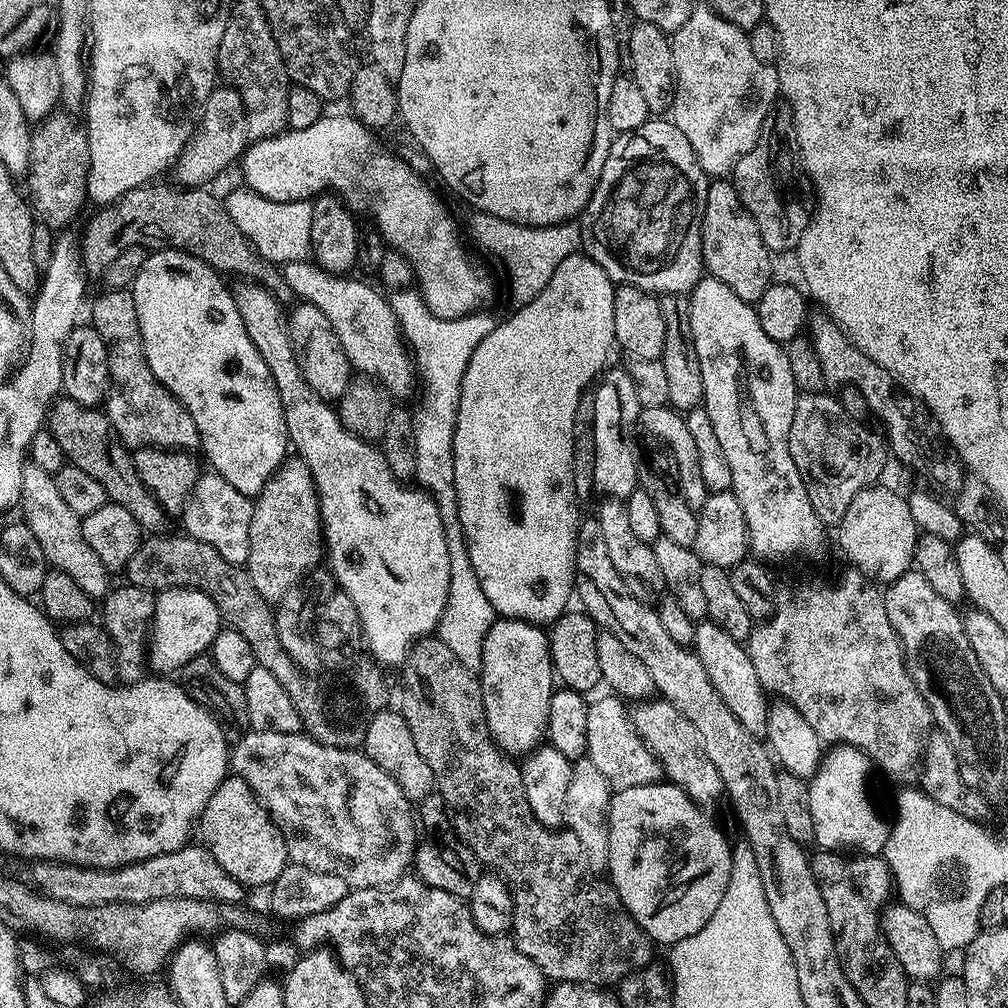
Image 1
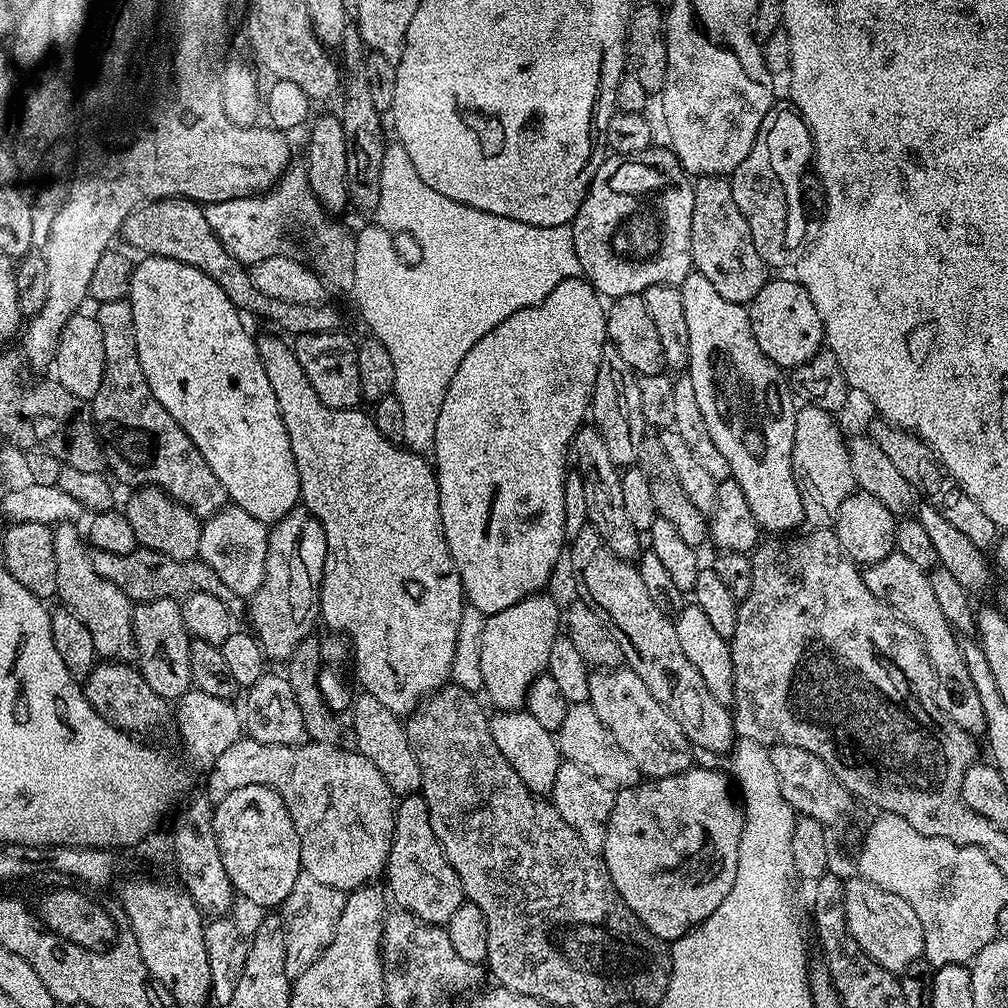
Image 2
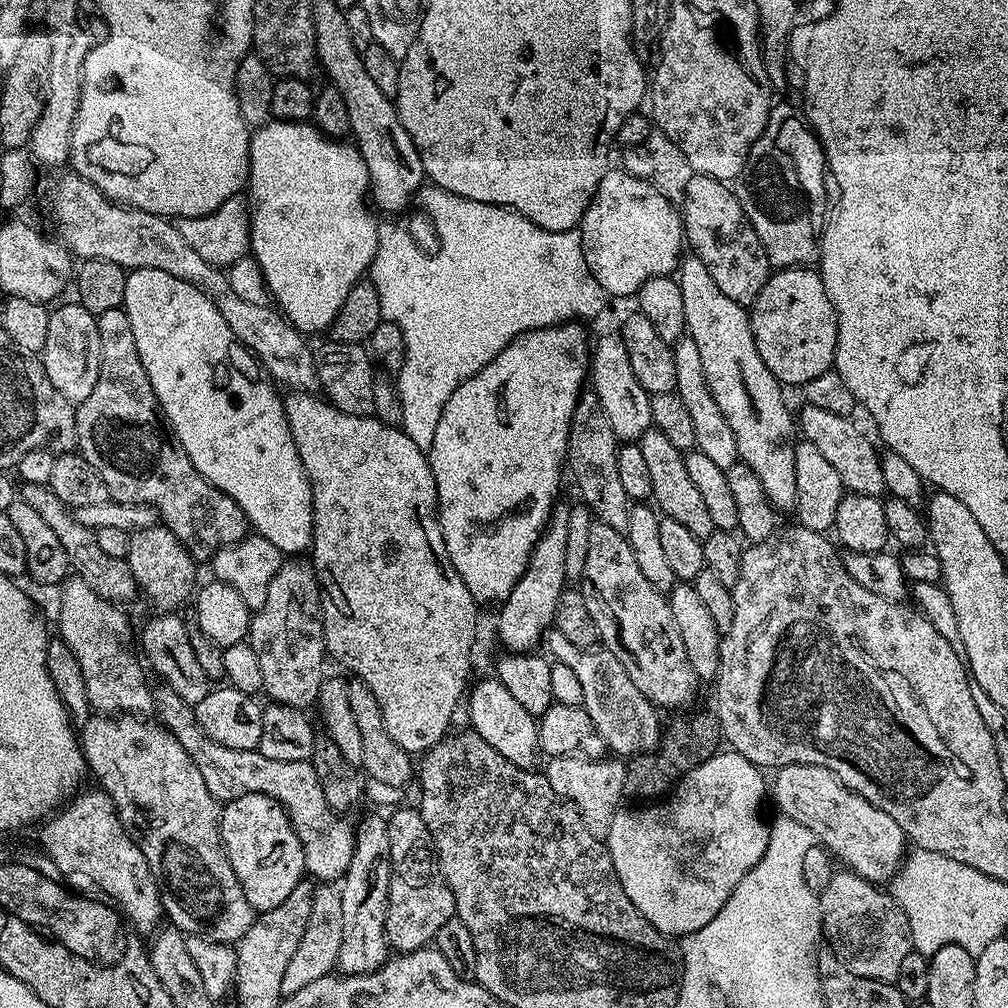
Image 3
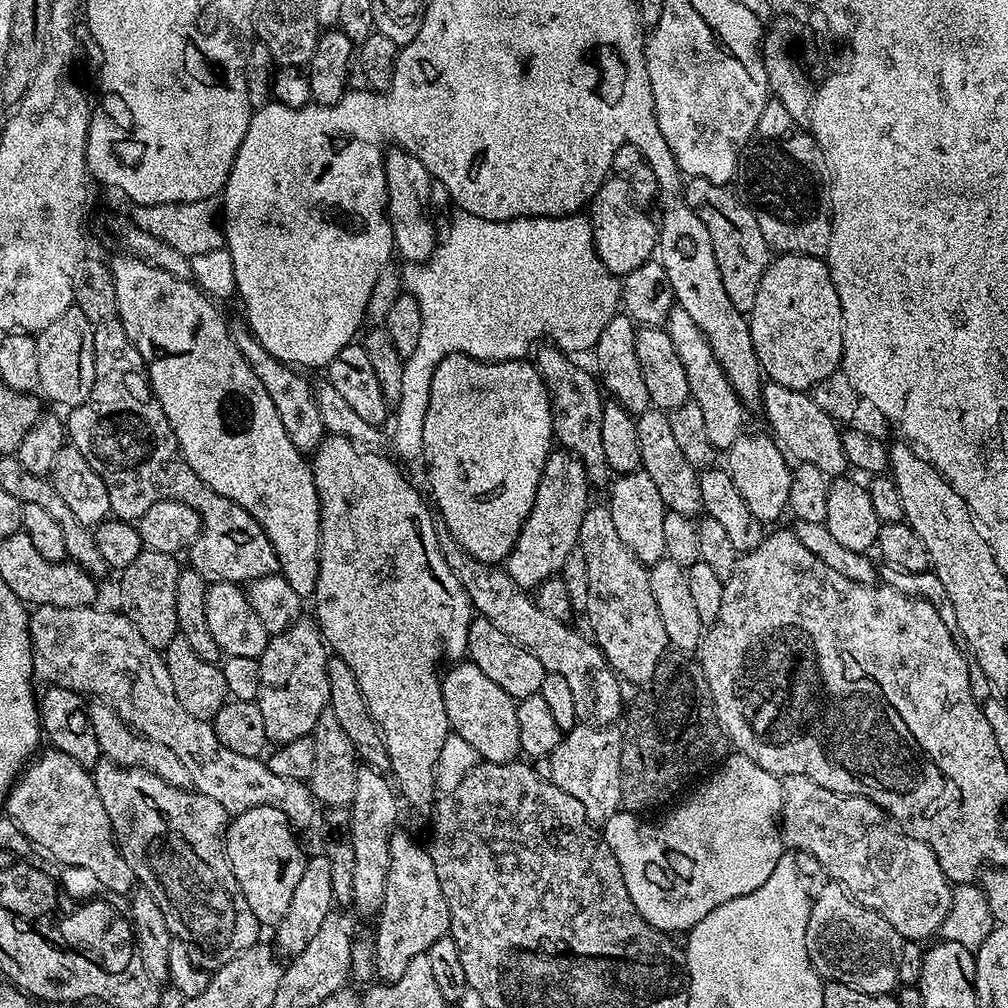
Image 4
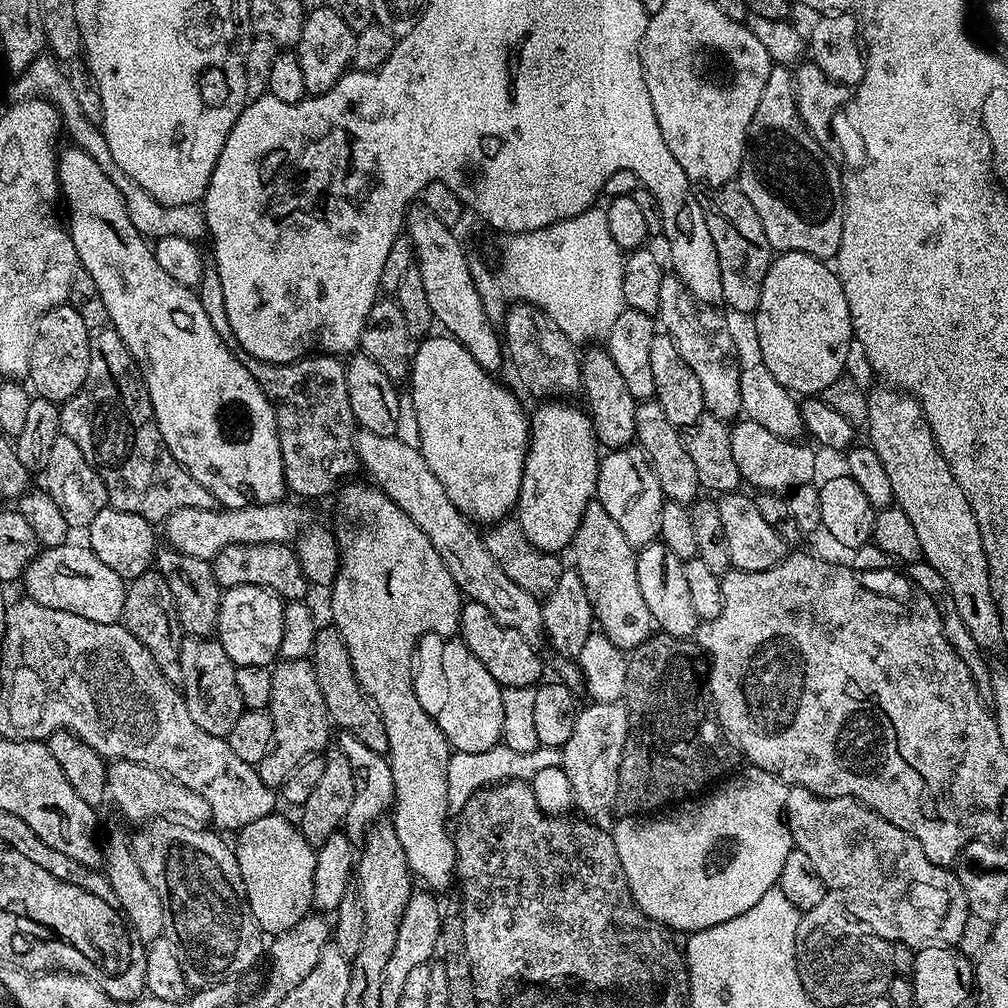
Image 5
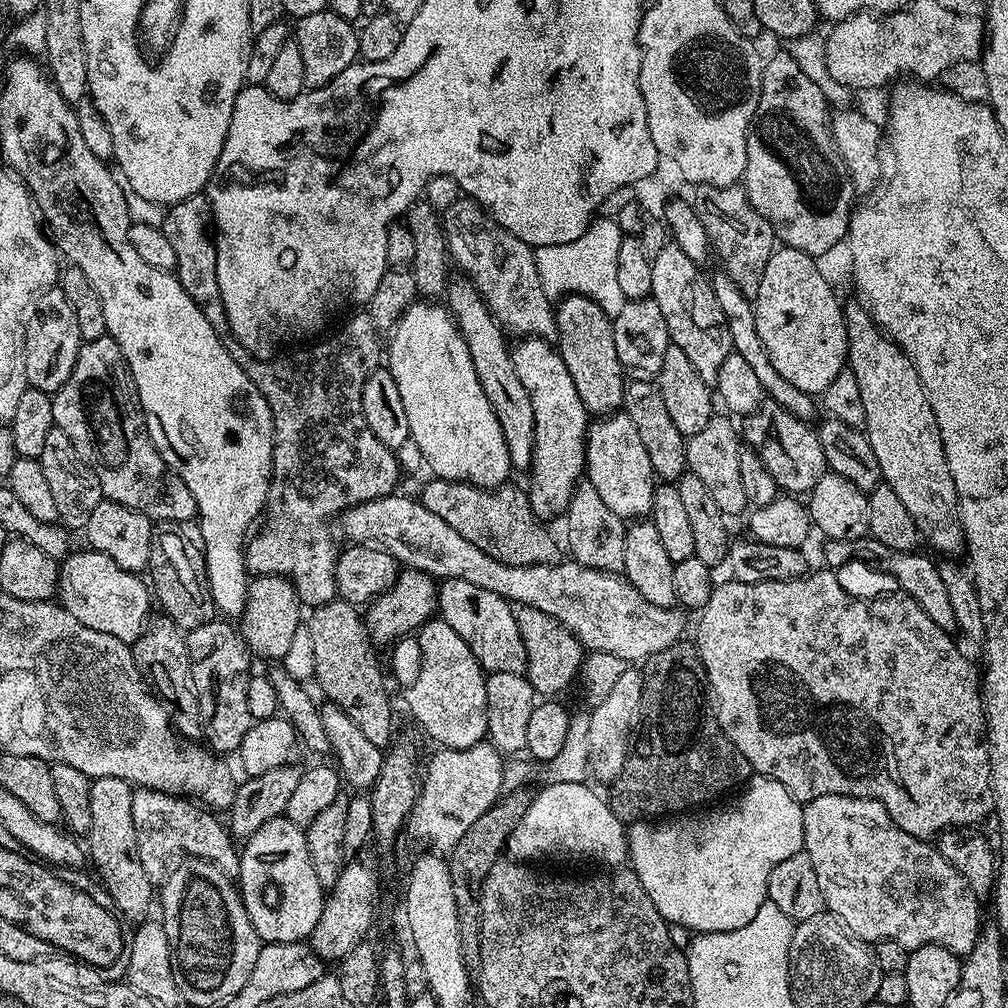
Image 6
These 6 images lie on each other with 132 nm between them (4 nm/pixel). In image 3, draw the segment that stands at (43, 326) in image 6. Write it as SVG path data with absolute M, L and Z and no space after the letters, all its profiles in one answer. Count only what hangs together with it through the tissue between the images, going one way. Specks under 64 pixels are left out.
M78 302L57 303L49 314L49 330L42 351L46 378L54 382L54 390L62 394L73 406L90 398L102 366L102 342L98 342L98 322L94 313Z

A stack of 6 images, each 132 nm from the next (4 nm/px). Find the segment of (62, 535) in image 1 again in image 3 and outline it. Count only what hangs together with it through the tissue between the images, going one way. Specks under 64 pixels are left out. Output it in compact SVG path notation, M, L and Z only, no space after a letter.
M72 574L64 581L60 592L60 632L59 639L64 640L78 658L82 666L82 678L86 678L86 694L93 709L100 714L148 714L154 708L154 692L148 689L148 680L144 677L145 665L136 661L136 656L128 652L128 635L132 628L128 625L128 616L119 603L103 600L81 576Z

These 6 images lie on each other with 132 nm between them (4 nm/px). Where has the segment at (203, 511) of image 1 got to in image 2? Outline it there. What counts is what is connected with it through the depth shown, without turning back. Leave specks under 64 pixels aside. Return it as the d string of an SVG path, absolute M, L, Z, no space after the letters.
M229 503L203 521L199 559L210 566L210 570L214 570L214 574L218 574L218 578L222 578L222 582L226 582L230 590L234 590L234 594L251 598L258 586L262 586L269 531L269 525L258 522L258 518L246 514L246 510Z

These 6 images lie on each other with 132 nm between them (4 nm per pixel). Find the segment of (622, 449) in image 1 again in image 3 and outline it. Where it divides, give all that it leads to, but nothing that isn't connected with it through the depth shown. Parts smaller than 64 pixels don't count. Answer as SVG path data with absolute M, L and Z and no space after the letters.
M620 335L600 336L597 340L595 337L594 351L590 356L590 384L598 402L602 402L602 410L606 410L606 418L610 418L610 430L614 430L617 441L639 441L640 435L653 427L651 399L634 378L630 354L626 354Z

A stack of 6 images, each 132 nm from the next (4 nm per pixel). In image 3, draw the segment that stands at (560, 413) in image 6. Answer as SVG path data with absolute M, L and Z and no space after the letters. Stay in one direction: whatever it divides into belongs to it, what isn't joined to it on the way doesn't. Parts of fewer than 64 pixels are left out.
M553 507L552 519L538 538L536 549L530 554L530 562L518 578L510 598L499 605L500 617L496 620L496 632L500 635L503 646L509 652L532 652L535 644L545 639L546 633L553 627L556 619L558 598L566 591L566 526L568 525L568 508Z

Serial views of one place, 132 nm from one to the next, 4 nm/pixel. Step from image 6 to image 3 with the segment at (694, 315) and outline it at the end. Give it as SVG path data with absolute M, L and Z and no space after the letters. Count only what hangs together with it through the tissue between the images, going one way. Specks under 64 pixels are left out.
M685 334L676 341L672 349L674 358L674 374L676 375L677 394L686 405L686 414L690 414L690 426L694 430L695 451L706 454L722 469L734 466L740 458L738 442L734 442L734 432L730 424L718 410L718 402L714 402L714 394L710 394L710 386L706 382L706 374L702 370L702 358L698 355L698 346L694 346L692 337Z

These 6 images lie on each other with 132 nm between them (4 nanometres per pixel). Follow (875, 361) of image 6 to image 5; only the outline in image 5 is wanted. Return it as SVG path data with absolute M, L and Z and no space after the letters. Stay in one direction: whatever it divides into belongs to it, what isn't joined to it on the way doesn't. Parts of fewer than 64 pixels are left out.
M892 386L880 387L884 388L871 389L868 392L867 443L876 451L878 458L882 458L882 466L890 478L895 507L903 510L906 518L910 518L918 534L918 542L922 542L923 559L931 568L938 570L938 574L942 574L947 595L952 597L954 606L958 606L958 618L966 622L966 630L970 630L974 642L978 642L978 646L985 650L996 648L1005 637L1002 634L996 599L990 586L990 570L978 522L968 501L968 495L964 493L962 486L958 486L954 474L948 469L946 458L938 450L934 434L915 396L909 396L907 392Z

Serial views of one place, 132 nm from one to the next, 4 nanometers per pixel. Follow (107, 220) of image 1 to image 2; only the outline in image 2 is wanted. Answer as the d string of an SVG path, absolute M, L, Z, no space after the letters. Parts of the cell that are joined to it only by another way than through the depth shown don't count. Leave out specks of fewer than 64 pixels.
M162 199L156 203L140 207L126 218L121 228L121 239L144 256L170 257L186 265L202 270L214 278L230 298L233 305L243 313L254 314L280 326L290 336L302 333L324 333L337 331L341 327L342 316L338 309L328 302L300 304L282 302L269 298L253 284L249 269L240 264L210 229L204 208L196 201L188 199Z

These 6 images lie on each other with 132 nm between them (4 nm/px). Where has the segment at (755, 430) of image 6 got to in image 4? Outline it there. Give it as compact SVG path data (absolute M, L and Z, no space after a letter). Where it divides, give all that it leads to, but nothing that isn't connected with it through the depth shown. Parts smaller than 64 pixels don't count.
M745 434L738 438L738 442L734 442L734 446L726 449L726 456L728 473L730 478L734 478L734 486L738 486L738 494L742 494L742 502L746 502L746 510L750 510L750 514L754 514L754 518L758 518L761 524L772 526L786 512L790 498L794 468L784 449L771 435Z

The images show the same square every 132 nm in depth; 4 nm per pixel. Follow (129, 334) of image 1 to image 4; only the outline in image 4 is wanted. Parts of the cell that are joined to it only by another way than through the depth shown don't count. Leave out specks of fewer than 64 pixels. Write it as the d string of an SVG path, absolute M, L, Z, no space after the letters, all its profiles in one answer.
M111 316L105 320L95 321L94 324L94 386L90 390L90 398L86 398L84 404L80 404L77 408L71 409L66 416L66 436L67 439L77 448L82 450L82 454L86 458L86 462L90 462L90 466L94 466L94 470L102 478L102 482L106 482L106 494L110 494L110 506L112 507L111 515L118 520L137 521L142 514L146 514L146 510L150 510L150 506L154 506L154 502L162 502L163 500L177 500L186 506L190 506L190 510L194 510L200 519L200 533L198 538L193 542L192 547L187 549L187 563L198 574L202 574L202 578L207 580L209 584L221 584L222 582L230 582L231 584L247 585L249 580L257 580L263 576L277 575L280 563L276 557L274 546L270 542L270 538L266 538L266 534L262 530L262 526L258 526L258 522L246 510L242 510L242 506L238 506L230 498L226 498L222 494L218 494L218 490L214 490L210 486L206 486L206 482L202 482L202 478L198 478L198 474L194 474L194 470L190 466L190 462L186 462L186 458L180 449L178 438L174 434L174 430L170 426L170 422L166 418L166 414L162 410L162 406L158 402L158 398L152 392L152 384L148 381L148 368L144 364L142 354L138 354L138 350L130 342L130 338L126 334L126 330L122 326L122 322L116 317Z

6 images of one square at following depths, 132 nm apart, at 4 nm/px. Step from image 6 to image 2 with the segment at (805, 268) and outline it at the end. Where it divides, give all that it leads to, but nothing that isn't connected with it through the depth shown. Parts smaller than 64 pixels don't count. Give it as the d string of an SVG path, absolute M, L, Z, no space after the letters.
M769 279L747 309L752 333L762 354L766 354L766 358L770 358L770 362L777 364L780 369L791 370L802 366L802 362L810 362L810 358L821 351L825 343L824 323L818 310L814 310L814 302L810 302L810 294L806 294L799 280Z

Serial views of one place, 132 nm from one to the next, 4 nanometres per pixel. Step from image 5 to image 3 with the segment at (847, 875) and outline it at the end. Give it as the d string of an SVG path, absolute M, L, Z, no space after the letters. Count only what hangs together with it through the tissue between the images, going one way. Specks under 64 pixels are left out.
M791 764L775 769L776 781L771 781L770 796L776 799L779 813L802 822L813 837L849 872L856 872L871 884L884 886L897 875L906 855L906 837L902 826L878 810L869 800L852 792L835 774L822 766Z

